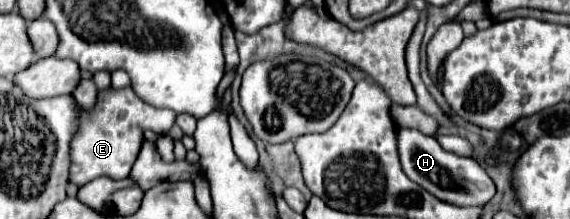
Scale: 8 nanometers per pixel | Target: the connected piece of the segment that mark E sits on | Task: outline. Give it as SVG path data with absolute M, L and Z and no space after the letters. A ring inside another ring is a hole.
M122 87L122 89L102 89L98 91L96 97L96 105L92 109L82 109L80 105L76 105L78 109L78 129L70 141L70 171L68 171L68 181L82 187L88 181L96 179L96 177L110 177L110 179L126 179L130 175L130 169L142 149L144 143L144 131L156 131L156 133L166 133L170 131L170 127L176 121L176 113L170 109L156 109L148 103L144 103L140 97L136 97L136 93L130 87Z

